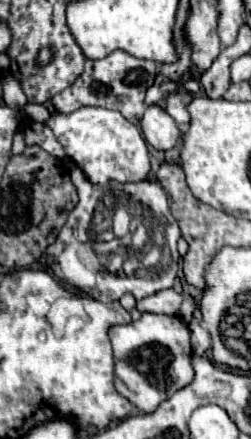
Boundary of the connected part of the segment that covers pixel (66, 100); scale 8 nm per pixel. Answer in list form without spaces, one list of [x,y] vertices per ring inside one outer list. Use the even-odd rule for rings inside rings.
[[[116,50],[102,60],[86,60],[84,72],[74,80],[72,86],[56,94],[52,98],[52,104],[56,108],[56,114],[70,114],[80,106],[102,106],[102,108],[118,110],[130,122],[140,124],[142,114],[146,110],[144,96],[146,96],[146,90],[154,84],[156,72],[158,72],[156,62],[136,58],[124,50]]]

